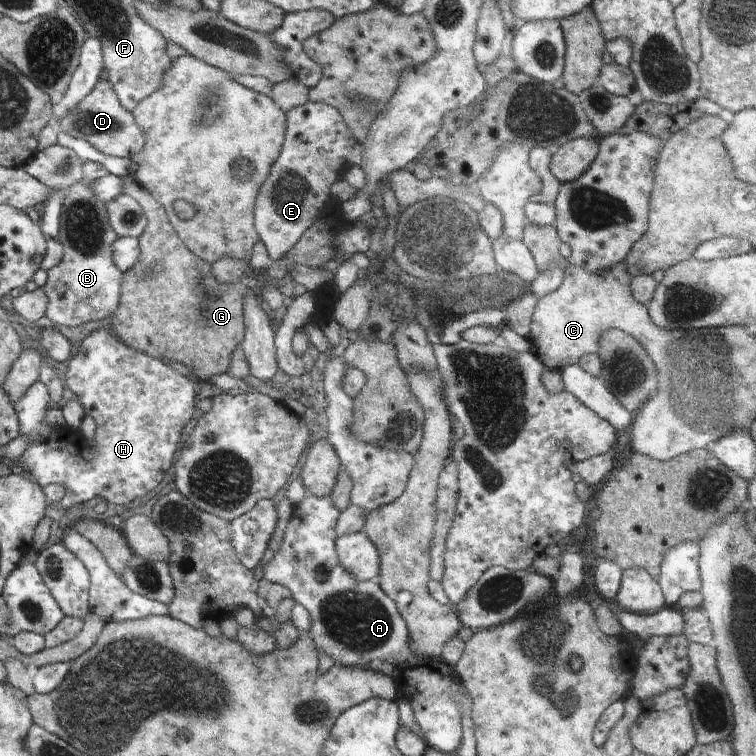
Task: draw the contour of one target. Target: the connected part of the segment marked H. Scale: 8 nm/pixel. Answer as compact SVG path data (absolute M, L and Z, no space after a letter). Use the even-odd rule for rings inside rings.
M100 327L94 329L90 334L88 334L88 336L83 340L82 345L75 349L72 360L70 364L68 364L68 371L64 375L64 378L66 379L66 386L68 386L68 388L78 396L80 404L84 407L85 414L92 416L96 421L97 429L95 433L96 436L94 436L96 450L92 450L86 442L80 442L80 440L72 434L74 430L70 430L70 427L66 426L66 424L63 428L51 428L46 425L44 417L46 416L46 406L50 398L45 384L42 384L38 380L37 383L33 384L33 387L29 388L29 391L26 391L26 394L17 403L13 404L19 420L20 436L26 435L28 438L34 440L34 442L28 446L28 449L23 452L23 455L18 459L20 466L31 474L30 480L33 480L42 487L46 487L50 483L61 484L65 488L66 494L62 497L59 507L64 509L70 508L71 506L74 506L74 504L78 504L78 502L88 502L88 500L92 500L94 497L101 497L102 500L106 500L114 506L126 506L130 500L142 498L142 496L146 496L148 492L152 492L152 490L154 490L154 488L164 480L164 474L166 474L166 472L160 472L160 470L168 470L168 468L172 466L174 456L179 452L180 446L178 445L178 441L182 436L184 427L194 415L197 395L202 386L201 380L186 376L186 372L182 370L182 366L180 366L180 364L171 365L170 363L164 362L160 359L140 353L130 345L123 344L120 340L117 340L111 330L102 330Z

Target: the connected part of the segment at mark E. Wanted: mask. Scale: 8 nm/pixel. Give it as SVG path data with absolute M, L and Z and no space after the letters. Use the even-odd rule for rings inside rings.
M308 100L291 108L285 115L286 132L280 154L259 188L253 210L256 232L274 263L300 240L311 224L314 224L314 220L331 198L332 185L342 176L344 169L365 160L362 144L355 139L350 127L334 107Z

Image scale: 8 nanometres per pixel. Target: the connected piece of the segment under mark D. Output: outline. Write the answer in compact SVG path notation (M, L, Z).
M99 79L94 90L85 96L76 106L64 113L55 126L57 132L66 132L74 138L89 142L102 154L111 157L132 157L145 145L145 132L115 95L108 79Z

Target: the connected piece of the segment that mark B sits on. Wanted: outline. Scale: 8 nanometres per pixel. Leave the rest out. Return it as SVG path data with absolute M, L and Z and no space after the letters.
M98 162L84 163L83 172L85 180L73 184L62 203L58 235L63 246L62 260L47 270L48 279L42 287L49 300L45 316L62 326L102 320L115 312L121 298L123 272L114 264L111 251L118 236L109 223L105 204L95 197L91 188L94 179L110 173Z

